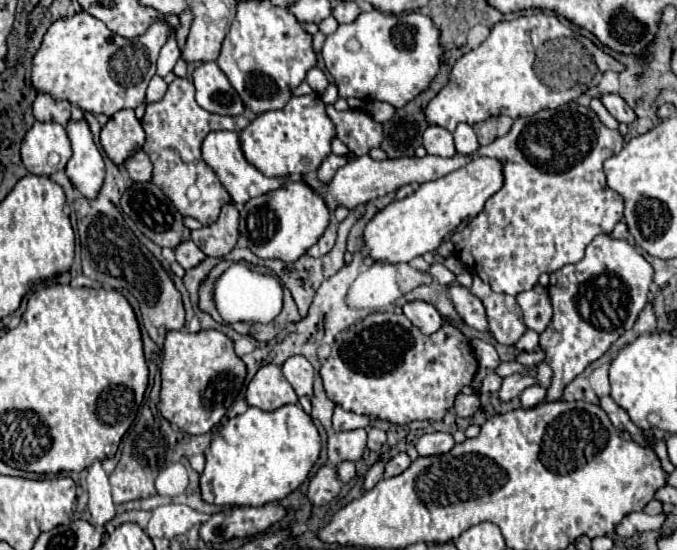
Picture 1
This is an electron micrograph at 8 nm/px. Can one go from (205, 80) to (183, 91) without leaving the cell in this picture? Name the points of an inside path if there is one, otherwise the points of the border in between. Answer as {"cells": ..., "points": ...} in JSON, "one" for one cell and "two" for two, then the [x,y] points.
{"cells":"two","points":[[192,81],[195,86],[195,101],[207,113],[229,117],[247,114]]}

